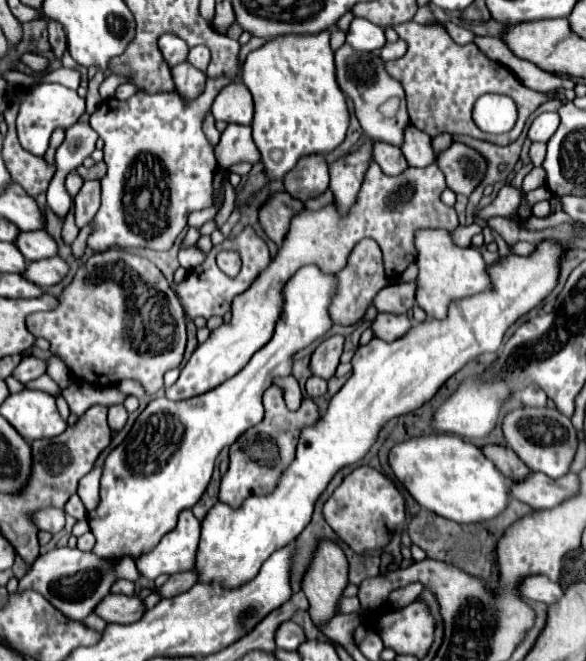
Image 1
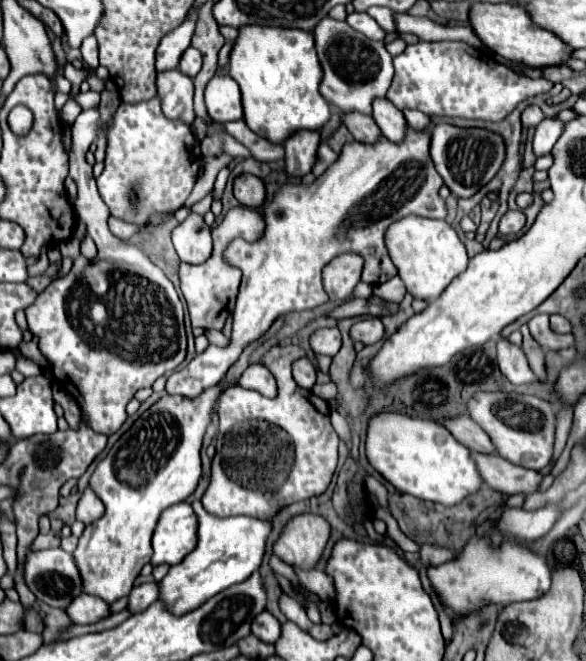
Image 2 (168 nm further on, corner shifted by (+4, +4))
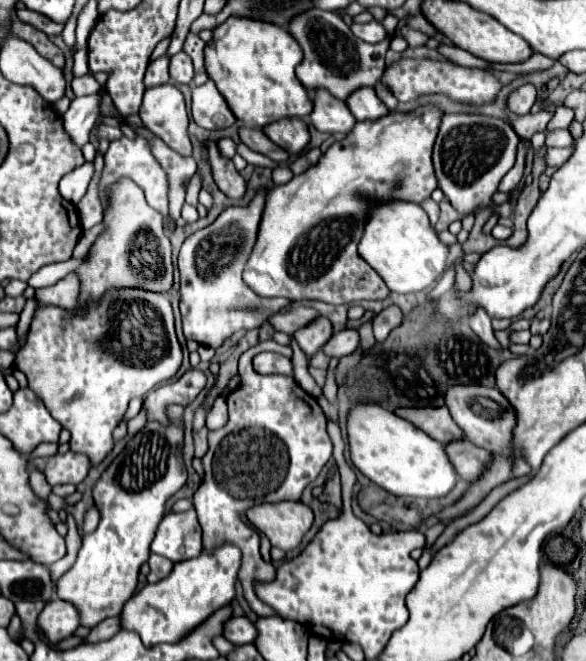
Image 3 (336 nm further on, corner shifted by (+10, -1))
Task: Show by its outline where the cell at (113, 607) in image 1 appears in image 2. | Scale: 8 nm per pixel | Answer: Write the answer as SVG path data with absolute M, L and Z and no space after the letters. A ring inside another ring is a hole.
M84 593L70 603L66 613L70 615L70 619L76 625L90 625L90 623L96 623L96 621L108 617L110 615L110 605L104 599L98 599L94 595Z

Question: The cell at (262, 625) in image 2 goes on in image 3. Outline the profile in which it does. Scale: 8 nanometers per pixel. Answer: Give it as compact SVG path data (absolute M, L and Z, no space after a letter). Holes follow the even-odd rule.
M232 618L224 624L224 638L232 644L250 644L256 638L256 628L248 618Z

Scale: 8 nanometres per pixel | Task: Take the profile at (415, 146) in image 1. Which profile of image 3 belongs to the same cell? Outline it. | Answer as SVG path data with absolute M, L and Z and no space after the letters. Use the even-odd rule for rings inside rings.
M360 88L358 92L352 92L352 96L348 96L348 108L354 114L356 120L374 120L380 118L384 114L388 114L388 108L384 108L382 100L376 96L374 88Z

